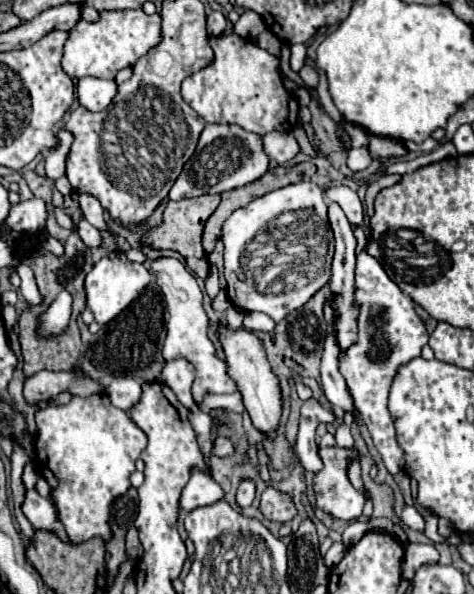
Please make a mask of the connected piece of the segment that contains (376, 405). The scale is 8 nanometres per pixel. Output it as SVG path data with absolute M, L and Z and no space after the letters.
M367 251L357 255L357 303L361 303L359 315L359 339L349 349L345 359L339 357L341 373L345 375L347 387L361 411L363 423L367 425L373 445L383 457L383 463L391 475L403 471L403 451L395 437L395 427L387 409L387 397L393 383L393 375L401 363L407 363L421 355L423 345L427 343L427 331L419 315L415 313L415 303L385 275L383 267L367 255Z

